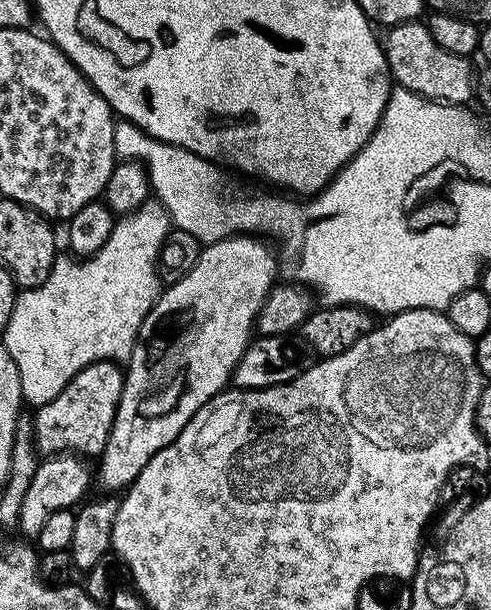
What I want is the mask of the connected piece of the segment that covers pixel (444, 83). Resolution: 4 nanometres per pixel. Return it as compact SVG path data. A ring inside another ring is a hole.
M422 20L406 21L390 26L387 38L382 38L383 54L387 57L387 68L392 82L400 89L408 89L419 97L440 103L467 103L473 97L473 69L466 57L458 57L441 47L429 35Z

